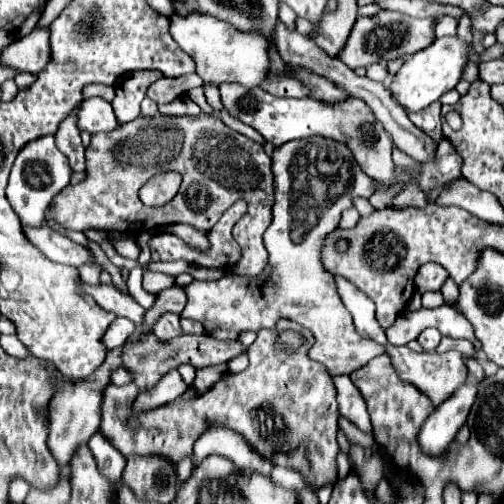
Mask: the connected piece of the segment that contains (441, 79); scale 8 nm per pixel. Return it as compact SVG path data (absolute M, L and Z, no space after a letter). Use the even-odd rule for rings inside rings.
M459 35L435 39L427 49L407 57L399 73L393 77L389 89L401 107L409 111L423 111L427 105L437 101L443 93L451 91L461 81L467 61L469 61L469 43L463 41Z

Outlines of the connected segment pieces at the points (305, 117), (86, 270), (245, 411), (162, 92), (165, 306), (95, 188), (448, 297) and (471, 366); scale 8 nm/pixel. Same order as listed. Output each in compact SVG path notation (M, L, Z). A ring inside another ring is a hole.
M221 85L219 91L221 91L223 107L245 125L257 129L275 147L281 147L287 141L307 139L307 137L327 137L327 139L343 141L353 151L355 161L369 177L381 181L383 185L391 181L391 173L393 173L391 135L383 129L383 123L377 121L371 107L363 99L347 97L345 101L339 103L327 103L311 97L291 99L291 97L275 97L263 91L261 87L247 89L241 85Z
M84 264L78 267L80 278L87 284L98 285L100 283L100 269L97 265Z
M279 321L275 329L263 329L257 333L253 345L249 345L249 367L243 373L225 373L209 391L195 397L195 401L173 401L153 411L135 411L133 401L139 395L139 387L109 385L103 395L103 421L101 433L115 445L125 457L129 455L157 455L171 463L191 455L195 437L209 427L223 427L241 435L263 455L269 455L273 465L297 469L305 481L319 489L337 481L337 399L331 375L321 365L315 365L307 357L313 337L293 321ZM283 331L295 331L303 335L303 345L295 351L283 351L275 347L275 337Z
M189 73L187 77L175 77L175 79L159 79L147 89L147 97L155 103L171 103L173 99L185 95L187 91L201 87L203 81L197 77L197 73Z
M171 287L171 289L161 291L161 293L157 295L157 301L153 303L153 307L145 311L143 323L141 323L141 331L137 331L135 337L153 333L153 325L157 323L157 319L159 319L163 313L181 315L181 311L183 311L183 307L185 307L185 301L187 301L187 297L183 297L183 287Z
M213 115L199 117L161 117L153 119L137 117L135 121L117 127L111 133L97 133L91 137L91 145L85 151L87 157L87 179L79 185L69 185L63 189L51 203L49 217L53 217L59 225L69 231L85 231L85 229L103 229L103 231L129 231L129 223L141 223L143 229L151 231L169 223L185 223L195 227L201 233L209 233L219 217L233 205L239 197L249 203L246 214L235 224L232 230L234 239L241 247L239 259L239 275L259 275L267 265L267 249L263 245L263 233L271 225L271 205L273 205L273 171L271 157L263 151L263 145L247 139L245 135L229 129L221 119ZM151 167L155 173L159 171L179 171L183 175L183 187L175 195L169 205L159 209L147 207L139 201L139 189L151 177Z
M447 279L447 281L445 281L445 285L441 287L441 293L443 293L445 305L449 305L449 307L453 307L453 309L455 309L455 299L457 299L459 287L453 283L453 279Z
M468 358L466 367L468 370L468 381L469 379L473 379L473 381L477 383L482 381L484 377L484 371L482 366L477 362L475 358Z

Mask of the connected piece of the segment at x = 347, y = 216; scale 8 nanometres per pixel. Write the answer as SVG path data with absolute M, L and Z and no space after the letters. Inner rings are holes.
M351 207L351 209L345 209L345 211L341 213L339 227L341 227L341 229L347 229L347 227L353 227L357 221L359 221L359 213Z

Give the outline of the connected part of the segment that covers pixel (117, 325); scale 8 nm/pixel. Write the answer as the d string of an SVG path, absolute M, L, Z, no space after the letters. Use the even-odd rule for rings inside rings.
M115 319L107 329L103 343L107 349L113 349L115 345L123 345L133 333L135 333L135 325L131 325L129 319Z

